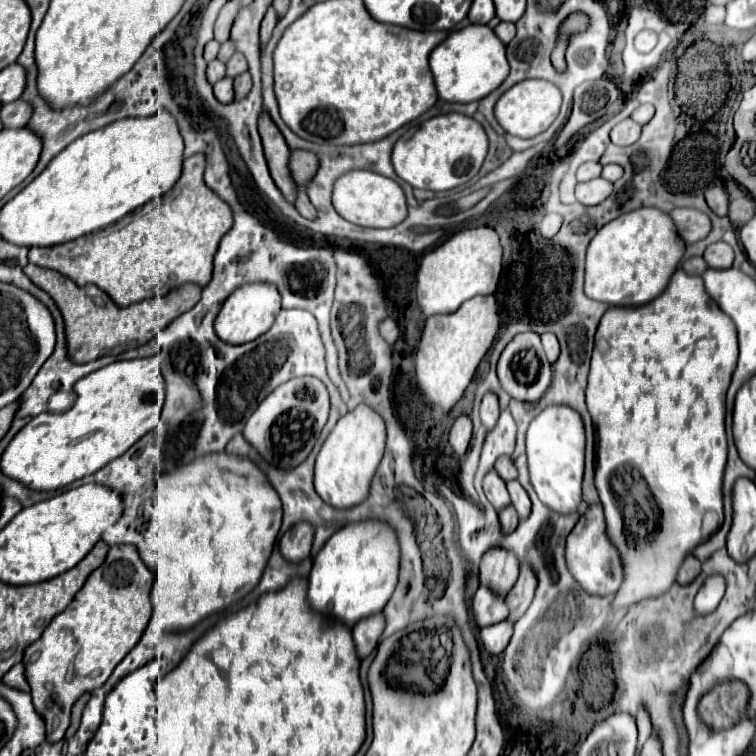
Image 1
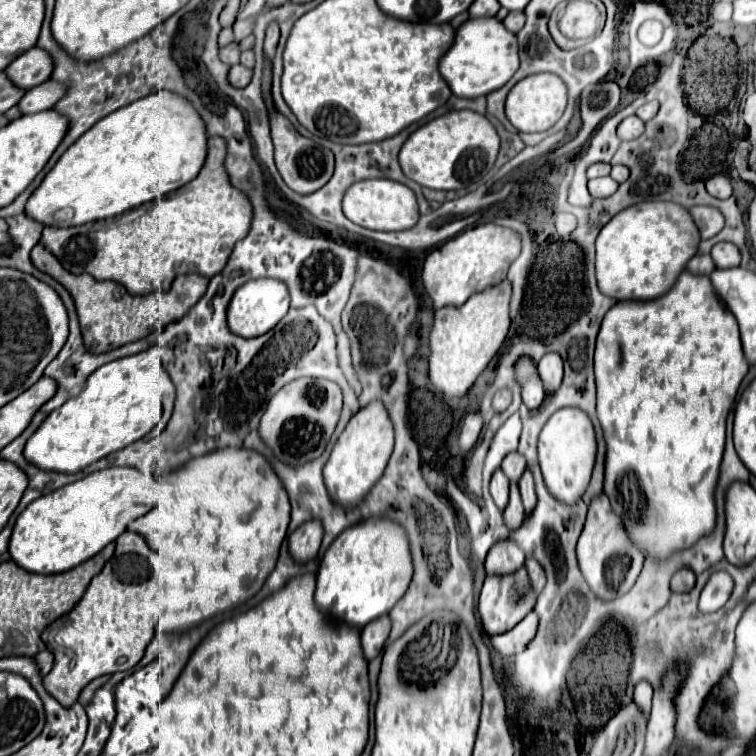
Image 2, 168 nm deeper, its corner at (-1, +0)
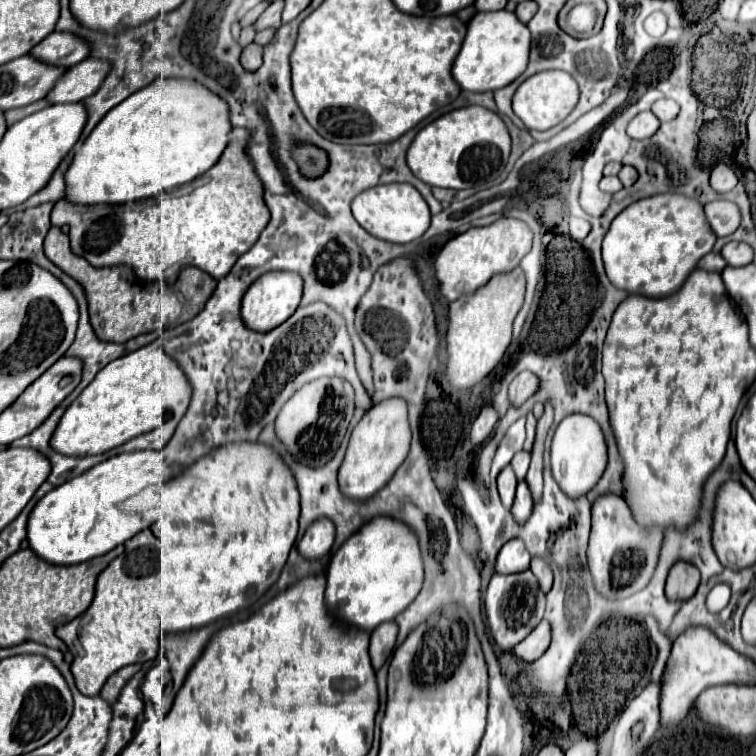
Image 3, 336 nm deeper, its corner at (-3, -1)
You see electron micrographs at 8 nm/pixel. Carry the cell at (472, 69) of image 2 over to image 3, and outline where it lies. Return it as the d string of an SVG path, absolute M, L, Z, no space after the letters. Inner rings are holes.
M498 10L498 12L478 12L470 22L468 22L468 34L464 38L462 50L454 60L452 66L452 76L460 84L462 90L470 92L490 92L508 86L514 82L528 66L528 54L530 54L530 30L524 22L518 22L518 16L508 10Z

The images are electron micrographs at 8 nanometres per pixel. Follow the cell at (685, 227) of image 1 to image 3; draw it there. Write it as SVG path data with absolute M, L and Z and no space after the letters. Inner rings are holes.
M714 200L708 202L704 206L708 222L712 226L712 230L716 232L716 236L730 236L738 230L740 222L742 222L742 214L738 210L738 206L730 200Z

